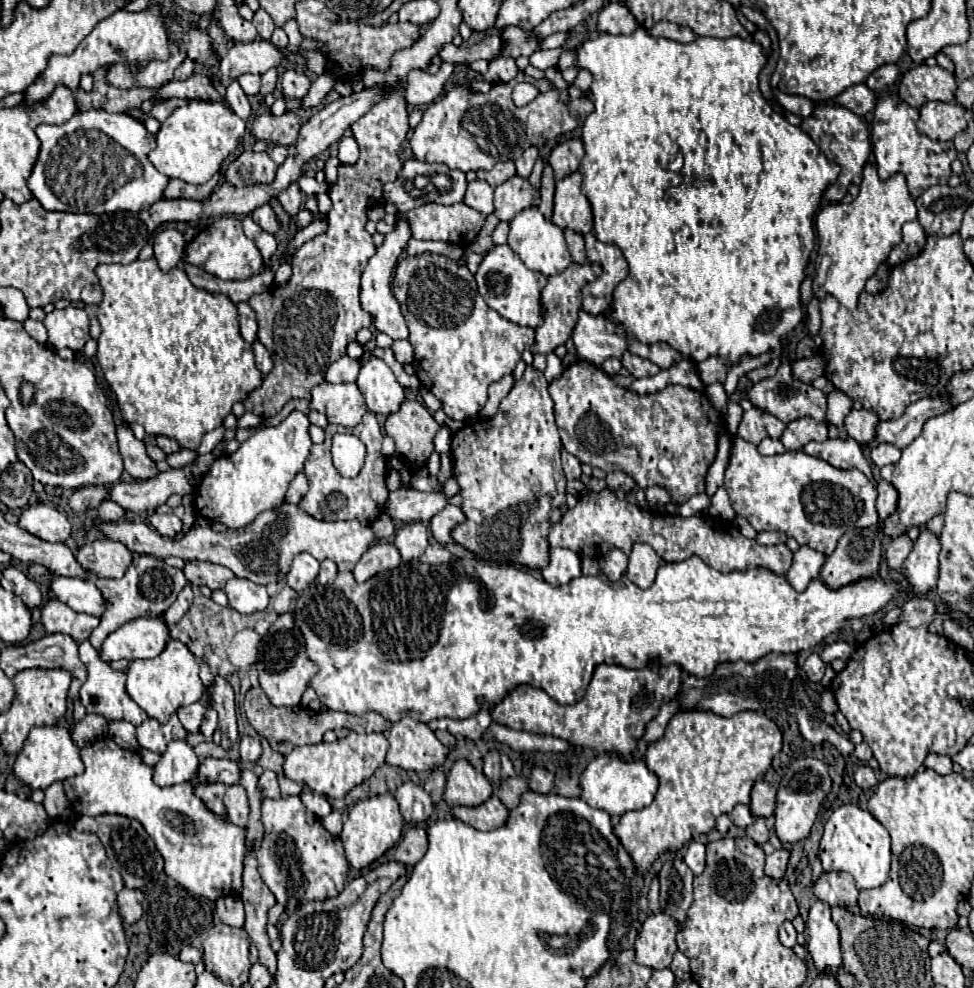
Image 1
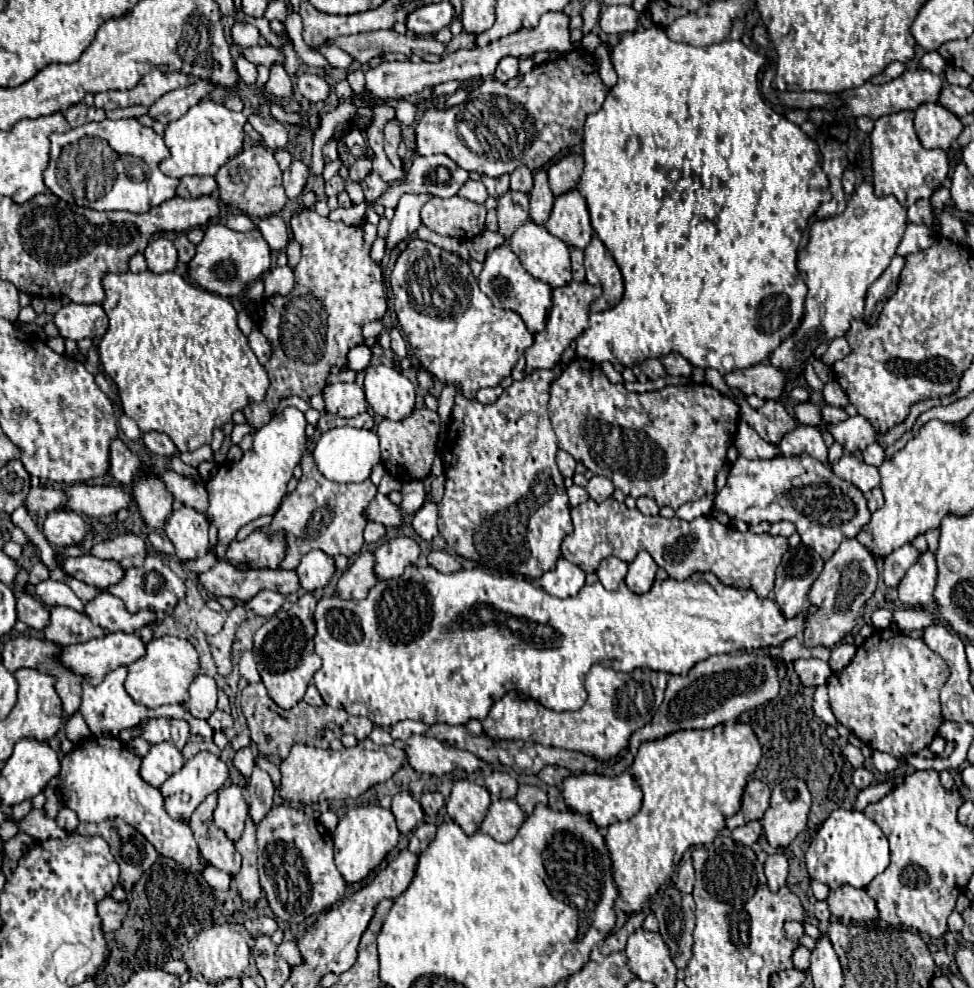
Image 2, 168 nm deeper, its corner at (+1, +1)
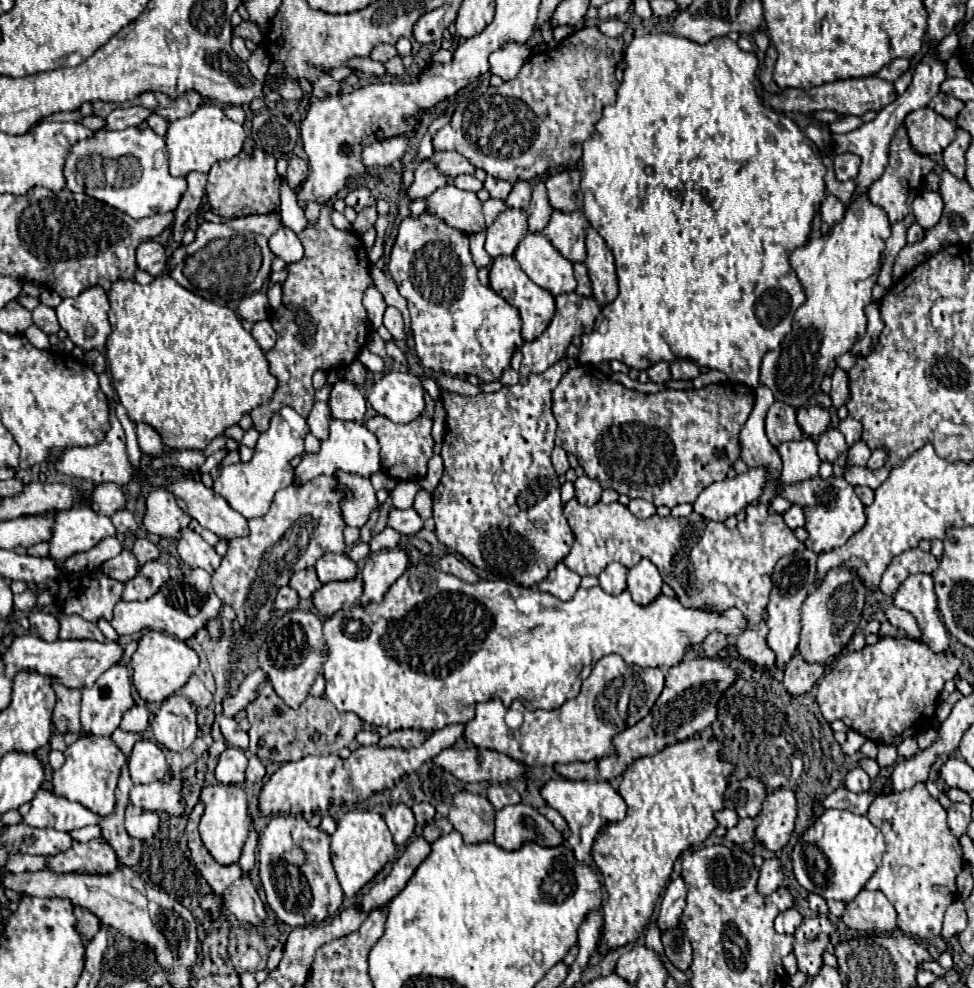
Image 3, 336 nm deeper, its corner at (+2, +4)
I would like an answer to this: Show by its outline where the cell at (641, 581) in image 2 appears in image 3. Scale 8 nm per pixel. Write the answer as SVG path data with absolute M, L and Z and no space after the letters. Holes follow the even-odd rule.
M643 558L635 568L629 570L627 578L627 590L631 592L635 604L649 606L655 596L661 594L663 578L659 576L655 564L651 564L647 558Z

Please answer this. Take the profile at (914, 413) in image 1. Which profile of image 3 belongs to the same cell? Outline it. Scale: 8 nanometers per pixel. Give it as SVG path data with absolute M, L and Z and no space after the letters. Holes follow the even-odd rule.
M845 418L839 424L839 430L845 436L845 440L847 440L849 446L853 446L857 440L861 440L861 424L857 420L853 420L853 418Z

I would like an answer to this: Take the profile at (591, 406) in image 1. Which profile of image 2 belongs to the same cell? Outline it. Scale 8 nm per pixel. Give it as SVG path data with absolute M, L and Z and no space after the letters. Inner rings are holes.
M576 357L574 361L570 361L570 363L564 367L562 375L552 383L552 387L550 387L550 405L548 405L548 409L550 409L550 421L552 421L552 427L554 427L554 431L556 431L558 447L560 447L560 449L568 451L576 461L584 463L590 471L594 471L594 475L604 475L604 477L612 479L612 483L614 483L618 489L622 489L626 495L632 495L634 499L636 499L636 497L642 497L642 495L648 495L648 497L652 497L660 507L668 505L668 507L672 507L672 509L678 509L680 505L684 505L684 503L688 503L688 501L696 501L696 499L700 499L700 497L704 497L704 495L708 495L708 493L714 493L714 479L716 479L716 473L722 469L722 465L724 465L724 461L726 461L726 451L728 451L730 441L732 441L732 437L734 437L734 433L736 433L736 427L738 427L738 411L740 411L738 405L736 405L732 399L720 395L720 393L718 393L714 387L710 387L708 383L668 385L668 387L664 387L664 389L660 389L660 391L630 393L630 391L624 389L622 383L612 385L612 383L606 379L606 375L602 373L600 365L596 365L596 363L588 361L588 359L580 359L580 357Z

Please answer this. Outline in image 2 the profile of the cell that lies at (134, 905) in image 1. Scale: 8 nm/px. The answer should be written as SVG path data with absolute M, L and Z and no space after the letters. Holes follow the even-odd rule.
M102 899L98 903L98 915L102 917L102 927L108 935L112 935L124 921L124 917L128 915L128 909L130 909L130 903L124 901L124 903L116 903L116 899Z

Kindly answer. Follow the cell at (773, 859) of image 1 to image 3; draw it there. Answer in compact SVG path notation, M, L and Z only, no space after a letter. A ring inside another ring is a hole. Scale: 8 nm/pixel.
M769 858L763 862L759 868L759 882L757 882L757 892L759 894L771 894L783 884L783 870L781 862L777 858Z

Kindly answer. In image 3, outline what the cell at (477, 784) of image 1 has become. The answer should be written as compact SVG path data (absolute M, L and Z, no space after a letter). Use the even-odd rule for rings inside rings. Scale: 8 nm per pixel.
M459 792L453 798L455 808L449 808L449 822L463 836L465 844L479 844L493 840L495 808L479 794Z

